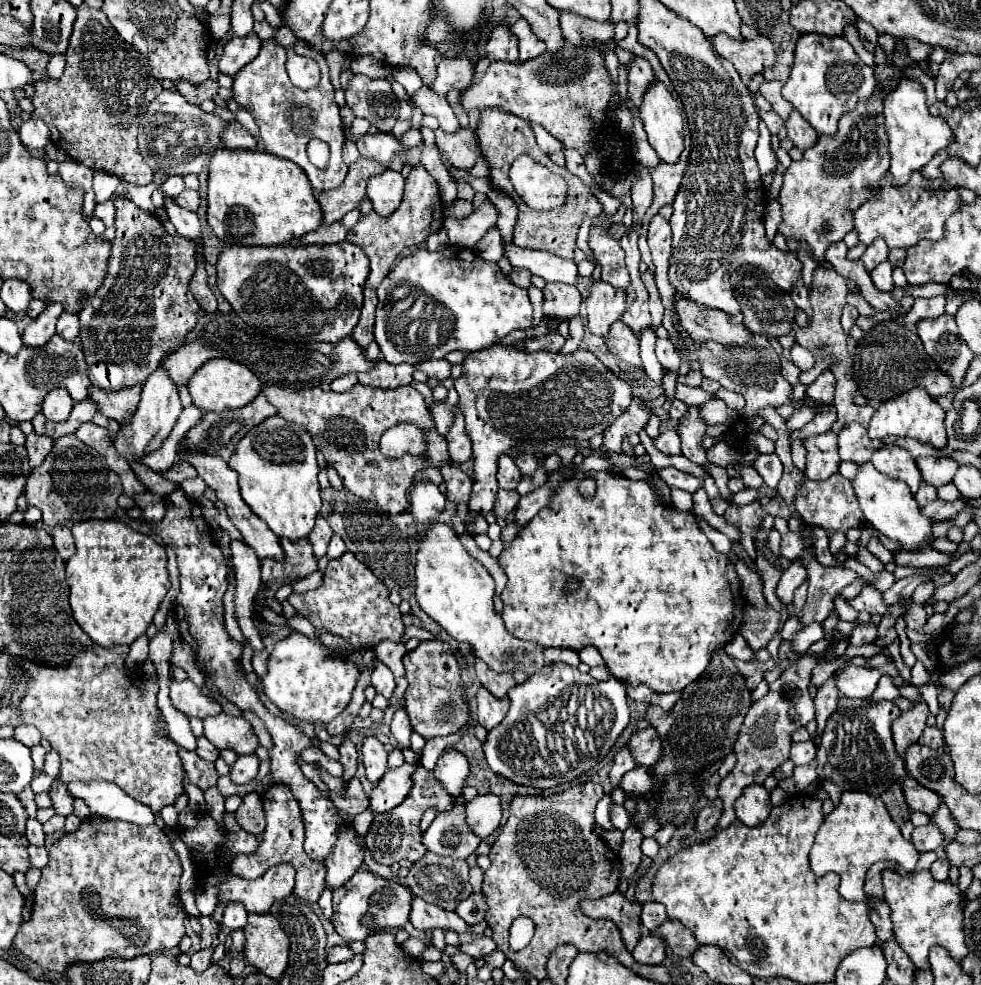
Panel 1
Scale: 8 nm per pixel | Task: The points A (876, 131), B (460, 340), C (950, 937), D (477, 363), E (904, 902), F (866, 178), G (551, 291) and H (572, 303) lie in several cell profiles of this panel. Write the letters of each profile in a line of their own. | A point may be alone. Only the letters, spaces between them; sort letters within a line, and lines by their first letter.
A F
B
C E
D
G H

